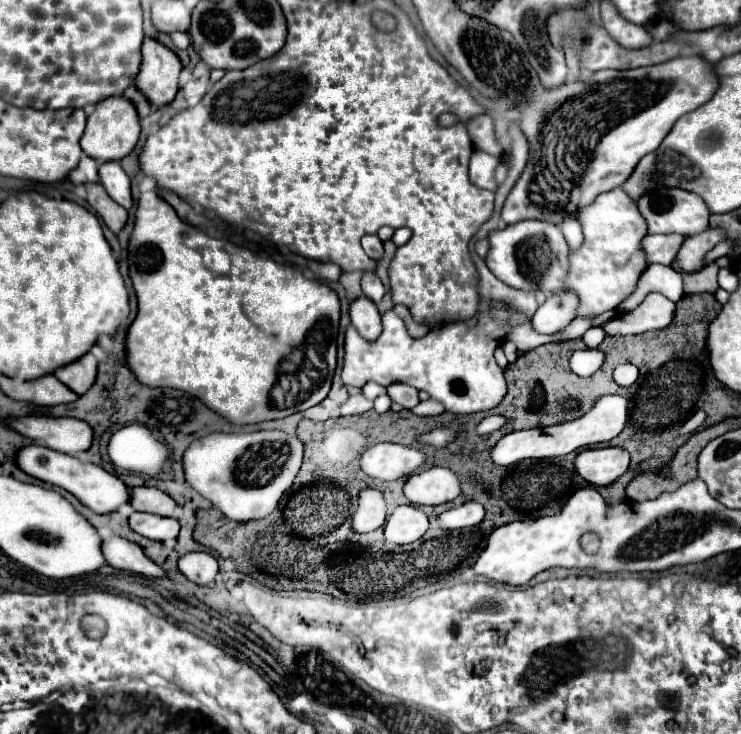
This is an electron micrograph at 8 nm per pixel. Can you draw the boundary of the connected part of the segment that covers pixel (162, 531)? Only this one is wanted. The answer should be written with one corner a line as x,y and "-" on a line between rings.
133,512
129,516
129,526
149,540
167,540
179,534
179,522
175,518
159,518
147,512

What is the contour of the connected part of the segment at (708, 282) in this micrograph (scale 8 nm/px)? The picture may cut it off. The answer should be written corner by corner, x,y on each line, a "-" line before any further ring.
709,264
699,272
683,274
685,278
685,294
701,294
701,292
715,292
717,286
717,264

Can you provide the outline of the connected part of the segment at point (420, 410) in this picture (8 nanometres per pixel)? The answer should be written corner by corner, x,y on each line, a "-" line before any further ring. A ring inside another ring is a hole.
427,400
427,402
419,402
415,408
413,408
413,412
417,414
417,416
437,416
437,414
443,414
445,412
445,408
443,408
443,404
441,402
437,402
437,400

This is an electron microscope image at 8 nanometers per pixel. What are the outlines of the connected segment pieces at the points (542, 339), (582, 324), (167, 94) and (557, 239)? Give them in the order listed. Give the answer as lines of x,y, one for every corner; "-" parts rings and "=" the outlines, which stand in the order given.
531,322
521,324
521,326
515,326
515,328
507,334
505,340
515,342
515,346
517,346
519,350
523,350
523,352
529,352
529,350
533,350
533,348
537,348
537,346
541,346
541,344
553,342
551,336
541,336
541,334
533,332
=
575,318
575,322
571,322
571,326
567,326
567,330
559,330
559,334
553,334
553,336
563,338
563,342
579,338
587,332
587,328
591,328
591,320
593,318
=
145,38
143,42
143,64
137,74
135,86
149,98
151,104
161,106
175,98
179,90
181,60
173,50
159,44
155,38
=
527,220
527,222
515,222
507,228
501,230
493,230
489,236
489,252
485,256
485,264
487,268
505,284
513,286
513,288
523,288
523,290
543,290
543,292
553,292
559,290
563,286
565,274
567,274
567,242
561,234
559,226
551,226
549,222
535,222
535,220

